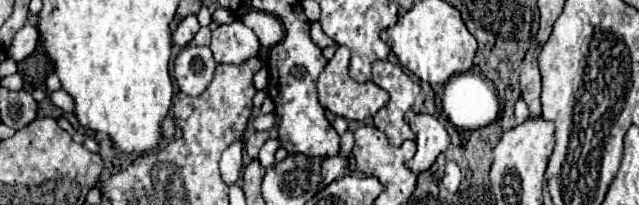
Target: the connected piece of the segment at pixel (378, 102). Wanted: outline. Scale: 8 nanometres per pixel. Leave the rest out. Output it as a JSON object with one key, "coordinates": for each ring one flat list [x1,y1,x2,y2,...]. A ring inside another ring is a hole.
{"coordinates":[[338,46,334,58,328,62,328,66,322,70,322,74,318,78,318,100,332,114,342,116,350,122,352,120,362,122,368,116,374,116,388,102,388,94,386,94,386,90,378,88,374,82,360,84,360,82,352,80,348,74,348,62,350,62,350,50,346,46]]}

